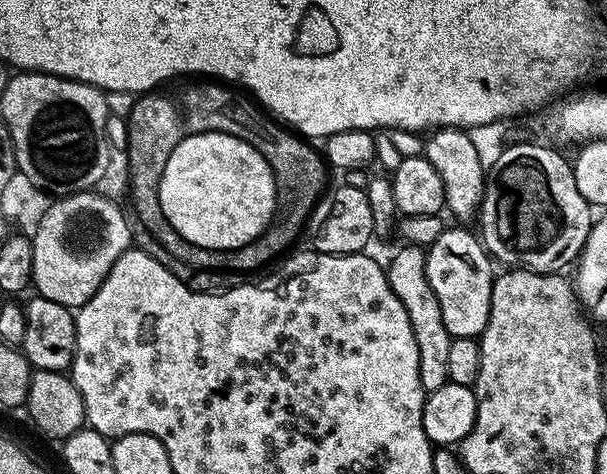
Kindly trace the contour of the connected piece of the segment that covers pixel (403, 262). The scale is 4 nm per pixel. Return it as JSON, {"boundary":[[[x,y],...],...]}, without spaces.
{"boundary":[[[404,243],[403,249],[386,265],[387,281],[405,306],[405,314],[409,314],[409,326],[413,328],[413,338],[417,338],[417,354],[421,362],[421,386],[424,393],[441,390],[441,386],[449,383],[449,346],[453,337],[445,330],[445,321],[441,318],[441,306],[437,303],[437,294],[427,281],[425,262],[427,253],[417,244]]]}

